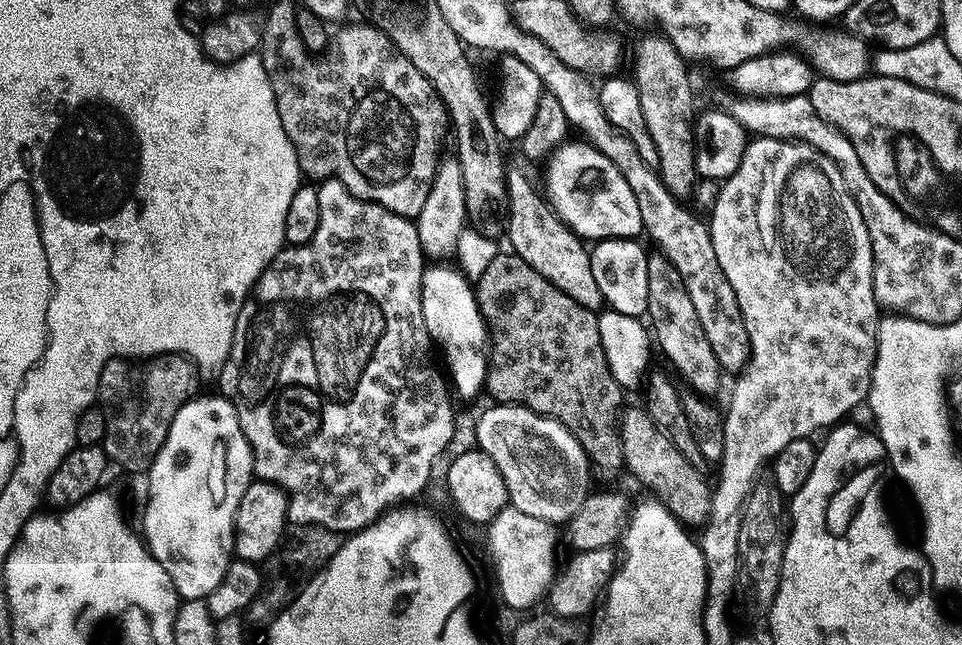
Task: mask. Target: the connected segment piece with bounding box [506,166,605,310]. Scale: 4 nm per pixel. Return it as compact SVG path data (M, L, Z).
M514 166L508 168L506 240L512 243L509 244L511 251L534 266L534 270L538 270L542 278L558 286L562 294L570 294L570 298L574 298L578 306L603 309L605 302L602 290L598 290L598 282L594 282L594 270L590 270L592 254L589 245L560 221L560 217L542 195L541 189L537 185L536 188L528 181L526 173L519 172Z

